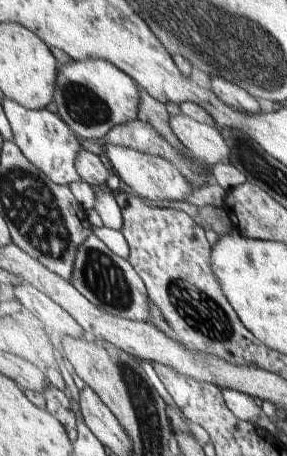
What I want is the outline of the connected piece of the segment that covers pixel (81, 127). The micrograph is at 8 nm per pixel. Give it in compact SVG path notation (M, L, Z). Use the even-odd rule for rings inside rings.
M103 59L74 61L67 66L58 64L58 85L51 107L71 130L83 138L102 142L111 129L138 118L141 98L138 86L120 67Z

